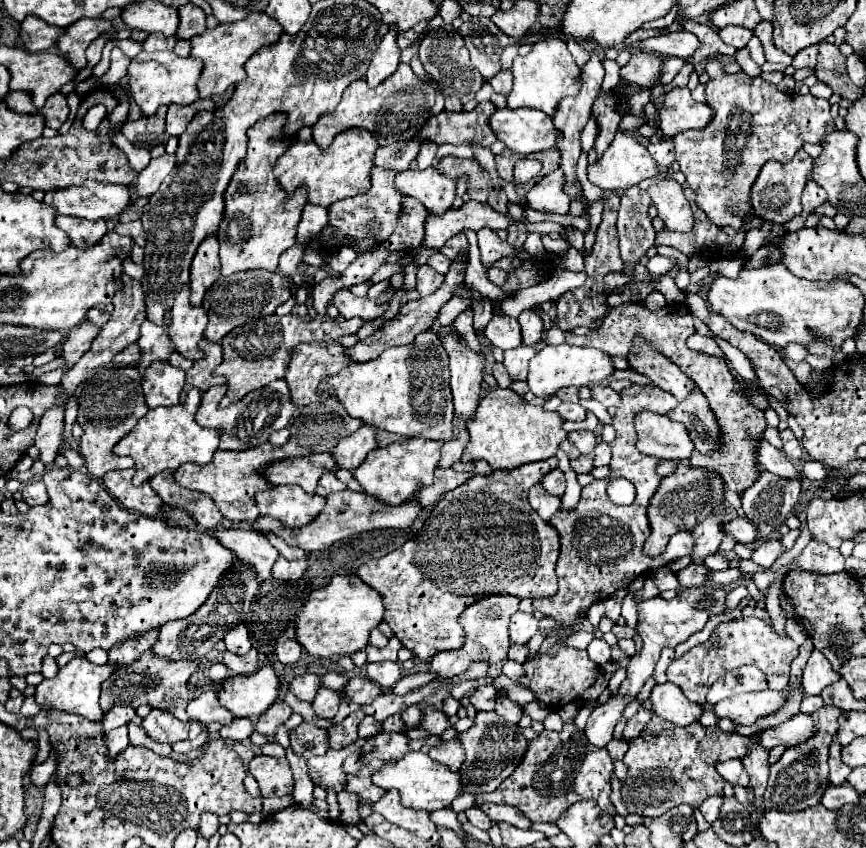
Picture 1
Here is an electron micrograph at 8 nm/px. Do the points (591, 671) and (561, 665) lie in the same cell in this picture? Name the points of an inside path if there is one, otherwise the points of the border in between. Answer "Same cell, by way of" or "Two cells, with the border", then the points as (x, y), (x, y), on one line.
Same cell, by way of (576, 670)

